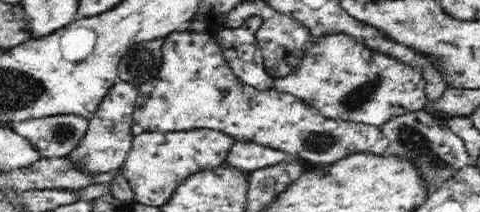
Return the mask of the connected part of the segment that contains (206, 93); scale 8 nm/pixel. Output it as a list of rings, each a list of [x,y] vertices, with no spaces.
[[[181,30],[170,32],[162,48],[162,67],[158,79],[145,82],[138,87],[132,119],[145,131],[162,133],[173,130],[191,130],[207,128],[219,130],[231,136],[235,141],[252,141],[263,146],[287,151],[305,161],[319,164],[331,164],[341,158],[356,153],[384,154],[389,140],[377,125],[337,121],[326,118],[304,98],[293,94],[278,92],[275,88],[257,90],[244,85],[229,68],[219,45],[210,32],[198,33]]]

